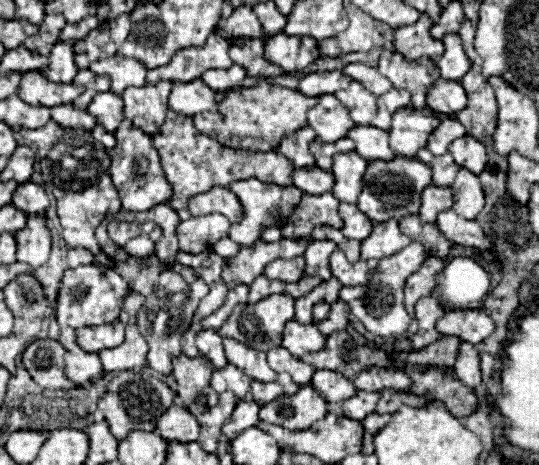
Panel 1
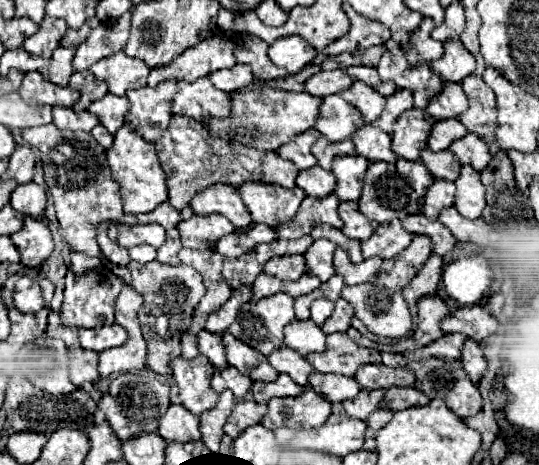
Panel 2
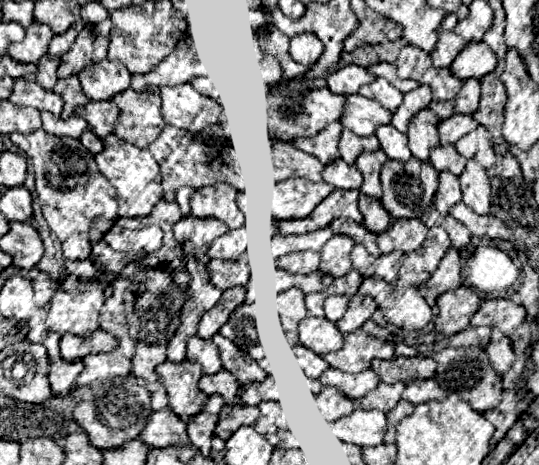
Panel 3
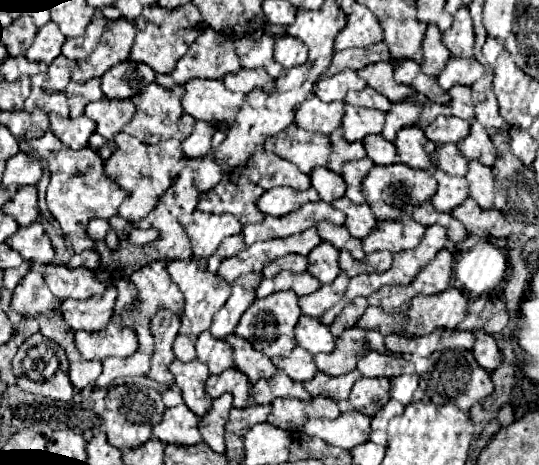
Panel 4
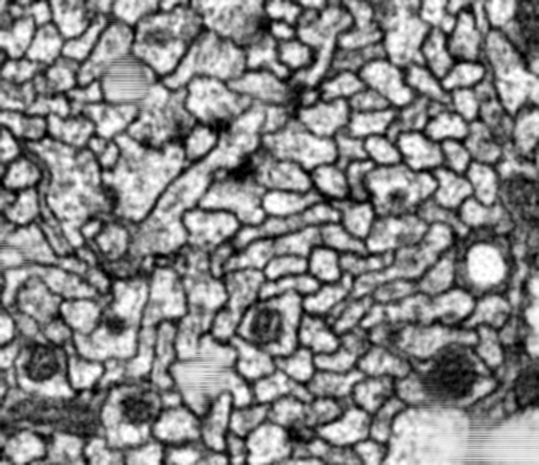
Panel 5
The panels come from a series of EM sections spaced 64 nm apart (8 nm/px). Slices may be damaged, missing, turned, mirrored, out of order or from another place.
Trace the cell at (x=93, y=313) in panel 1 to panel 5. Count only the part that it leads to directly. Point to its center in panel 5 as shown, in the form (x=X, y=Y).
(x=84, y=316)

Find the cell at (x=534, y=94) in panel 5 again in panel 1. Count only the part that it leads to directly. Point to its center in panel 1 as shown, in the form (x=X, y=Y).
(x=518, y=118)

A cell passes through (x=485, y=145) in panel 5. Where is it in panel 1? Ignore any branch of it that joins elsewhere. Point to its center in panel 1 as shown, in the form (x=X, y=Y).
(x=470, y=154)

